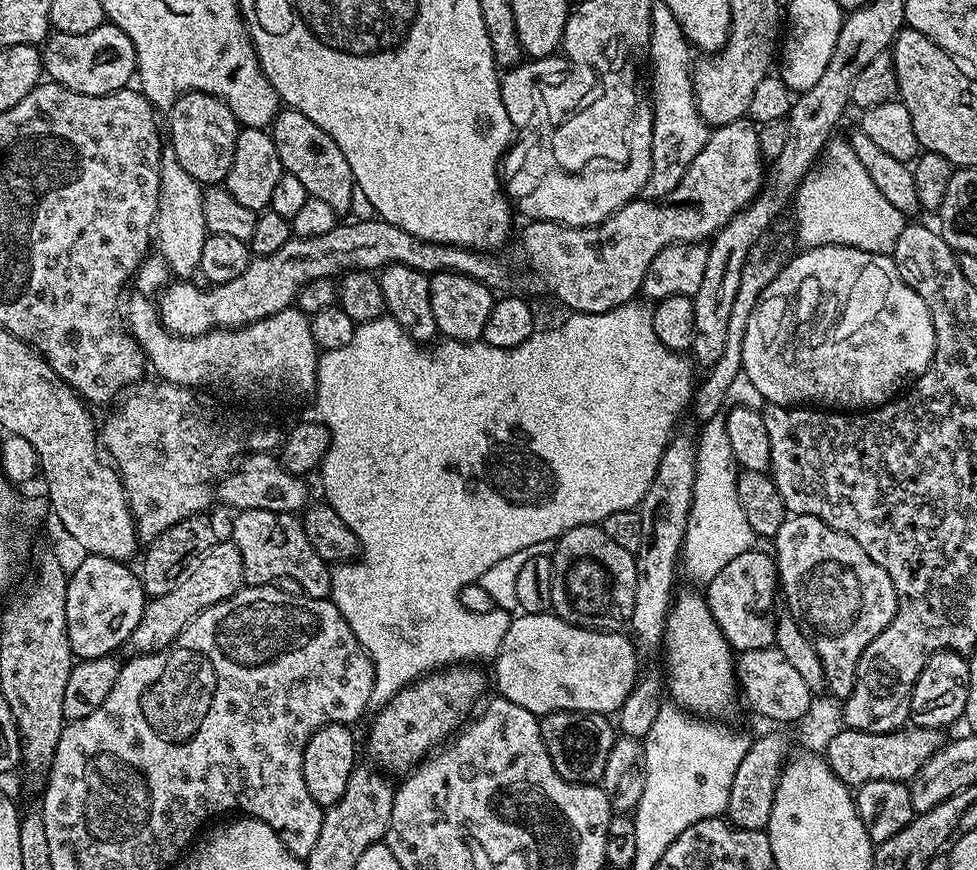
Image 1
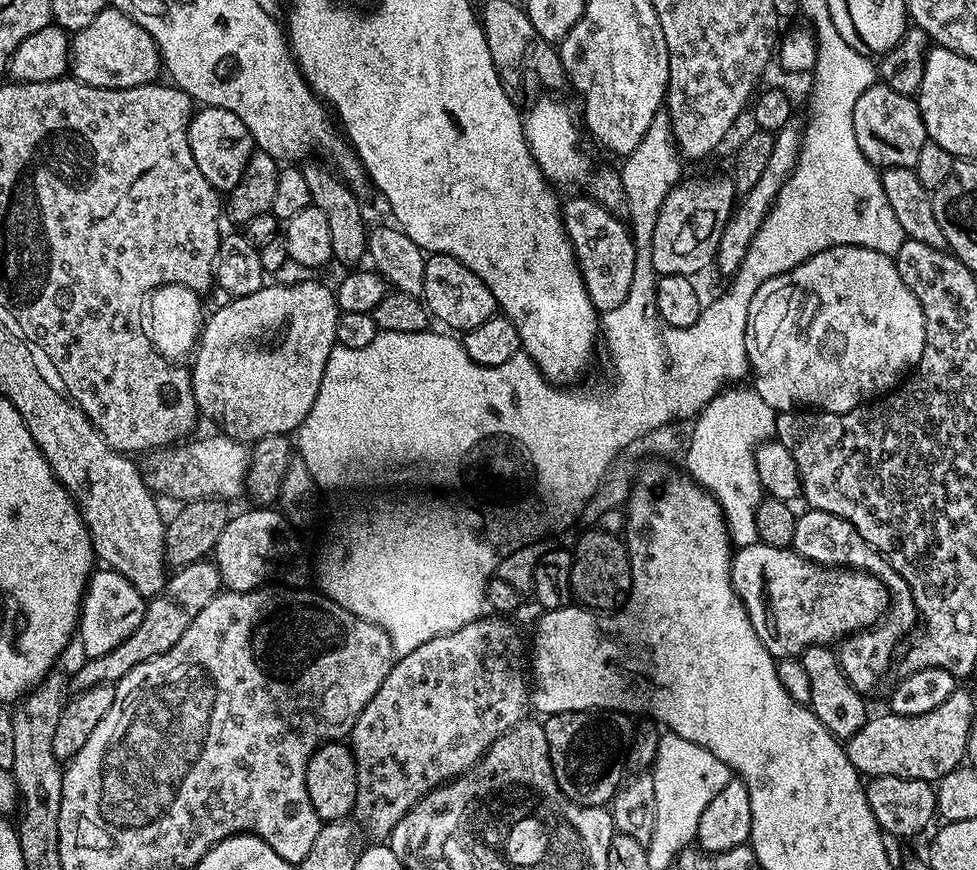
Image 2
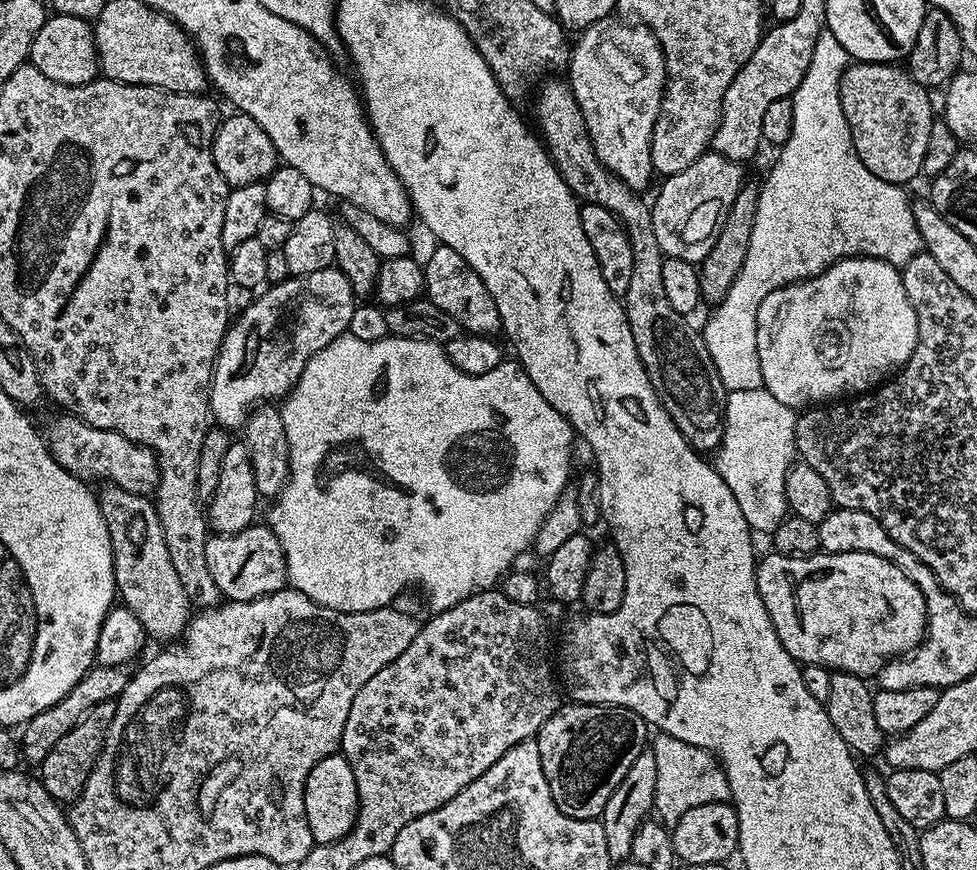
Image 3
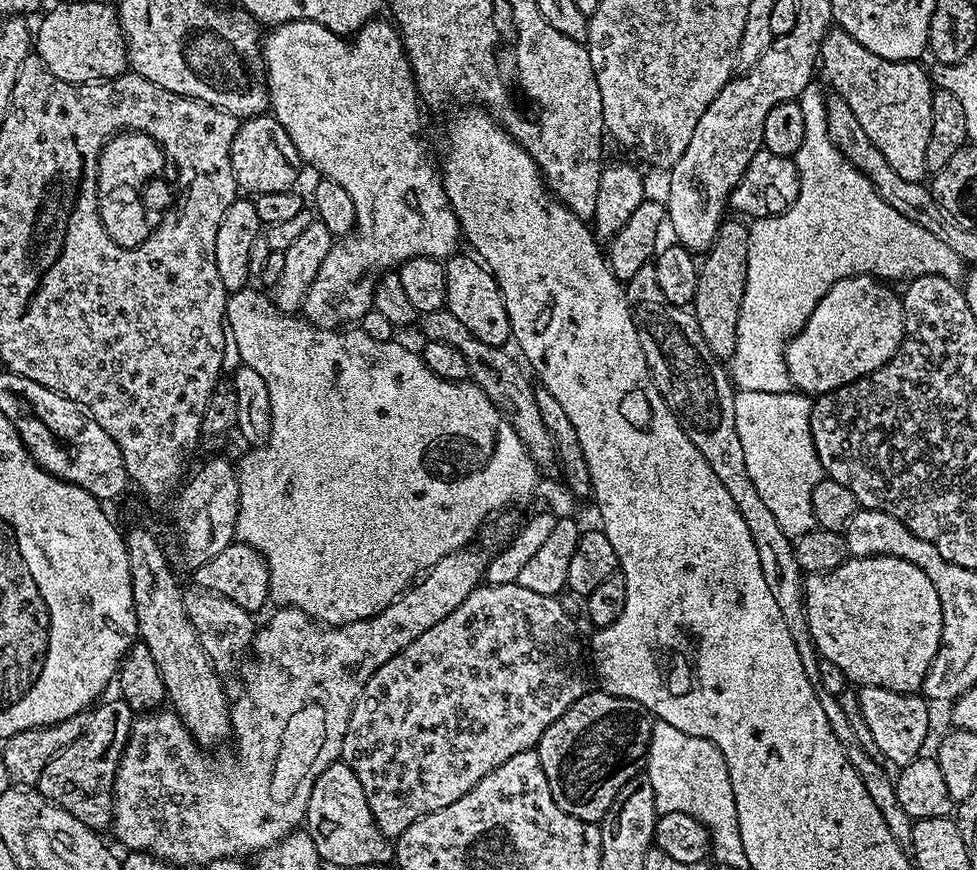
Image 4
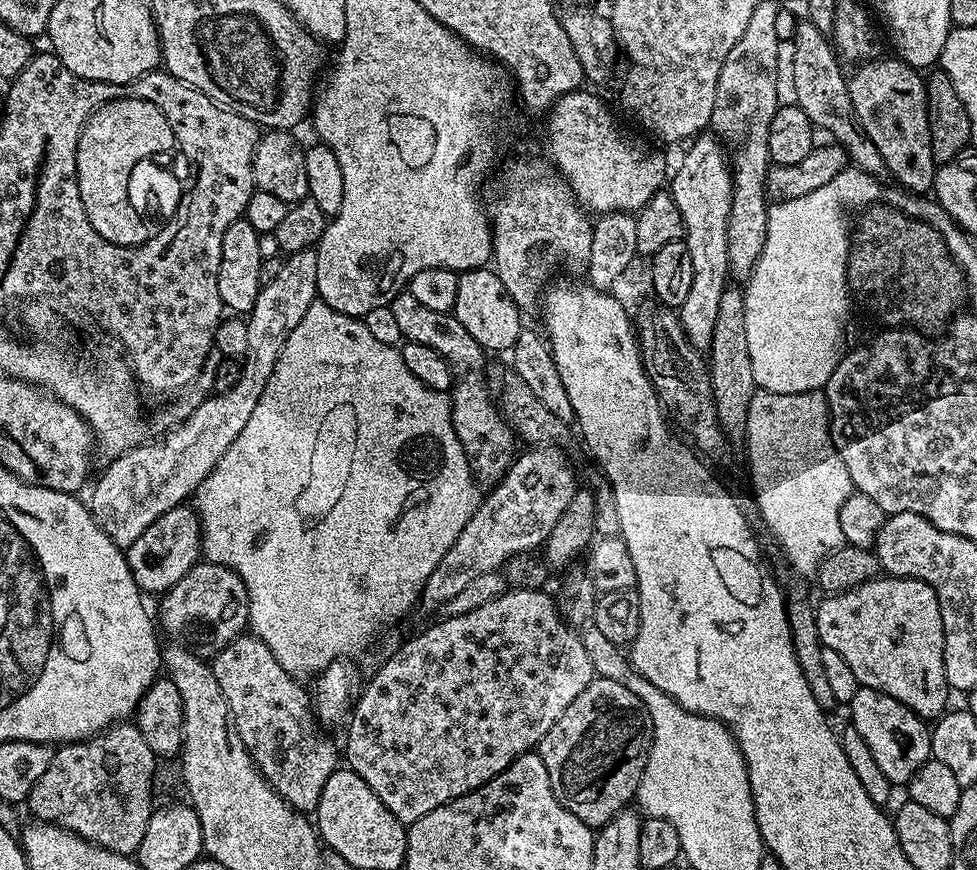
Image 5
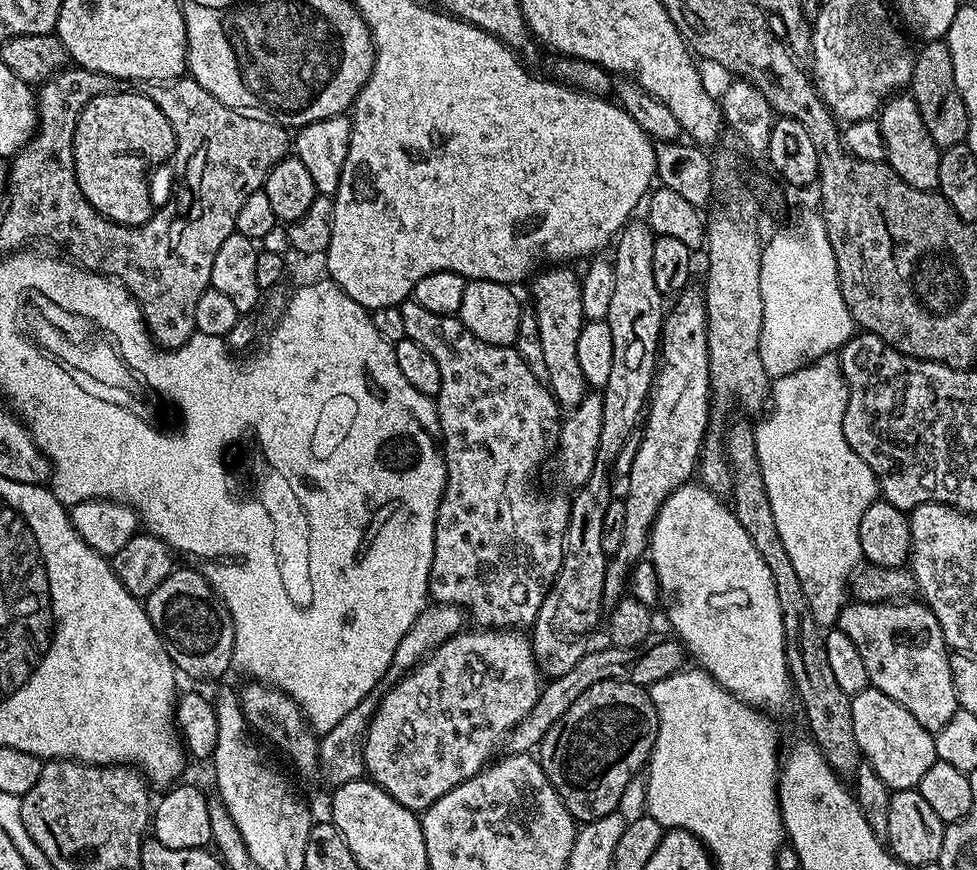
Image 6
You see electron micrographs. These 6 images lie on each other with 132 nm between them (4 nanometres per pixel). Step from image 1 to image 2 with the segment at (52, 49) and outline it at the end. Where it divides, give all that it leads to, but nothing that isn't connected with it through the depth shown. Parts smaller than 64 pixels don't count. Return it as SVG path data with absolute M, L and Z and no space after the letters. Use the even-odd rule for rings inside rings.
M105 6L90 26L71 37L70 72L75 79L90 86L133 88L153 83L159 77L156 75L161 75L162 61L154 38L150 38L134 18L117 8Z

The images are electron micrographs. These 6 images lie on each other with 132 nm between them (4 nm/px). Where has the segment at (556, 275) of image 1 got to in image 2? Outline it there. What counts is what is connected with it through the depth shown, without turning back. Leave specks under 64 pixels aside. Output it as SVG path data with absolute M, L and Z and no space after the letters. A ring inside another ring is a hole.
M587 194L572 196L562 204L564 229L576 252L576 261L584 279L590 302L597 313L603 314L622 306L633 295L632 283L636 280L636 242L629 225L615 212L603 208Z

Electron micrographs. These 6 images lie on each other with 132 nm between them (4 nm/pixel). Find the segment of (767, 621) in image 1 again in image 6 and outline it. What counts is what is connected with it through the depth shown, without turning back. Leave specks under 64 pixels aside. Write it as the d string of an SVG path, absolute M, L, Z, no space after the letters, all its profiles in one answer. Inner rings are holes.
M923 602L845 605L838 621L842 631L858 646L871 687L906 706L918 723L930 733L938 733L958 710L954 678L950 674L950 649L944 640L938 618Z

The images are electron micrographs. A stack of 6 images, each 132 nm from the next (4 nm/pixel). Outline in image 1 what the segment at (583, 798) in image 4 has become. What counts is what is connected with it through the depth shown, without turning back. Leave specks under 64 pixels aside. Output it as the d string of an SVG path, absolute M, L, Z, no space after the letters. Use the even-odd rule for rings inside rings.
M549 712L539 717L542 742L554 762L554 770L564 780L575 784L595 784L603 781L606 758L618 739L617 729L602 712Z

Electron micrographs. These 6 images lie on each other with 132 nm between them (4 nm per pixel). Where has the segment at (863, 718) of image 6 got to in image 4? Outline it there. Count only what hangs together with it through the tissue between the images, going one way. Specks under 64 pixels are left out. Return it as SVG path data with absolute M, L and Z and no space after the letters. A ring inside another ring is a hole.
M861 687L858 695L862 706L862 718L866 718L866 726L870 726L870 735L874 737L874 742L878 742L880 755L889 765L909 764L925 751L924 743L928 740L928 707L930 704L923 695L866 687Z

